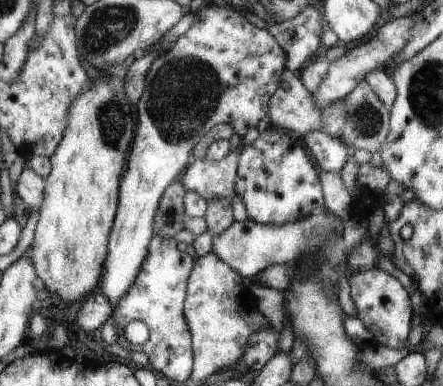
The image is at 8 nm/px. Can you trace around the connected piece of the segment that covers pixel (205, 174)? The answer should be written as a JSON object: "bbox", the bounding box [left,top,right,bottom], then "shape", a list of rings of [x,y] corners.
{"bbox":[182,127,259,201],"shape":[[[251,127],[240,137],[239,146],[233,151],[229,150],[219,161],[193,158],[182,175],[184,189],[198,193],[205,201],[220,197],[231,201],[234,195],[237,156],[258,135],[259,128]]]}

